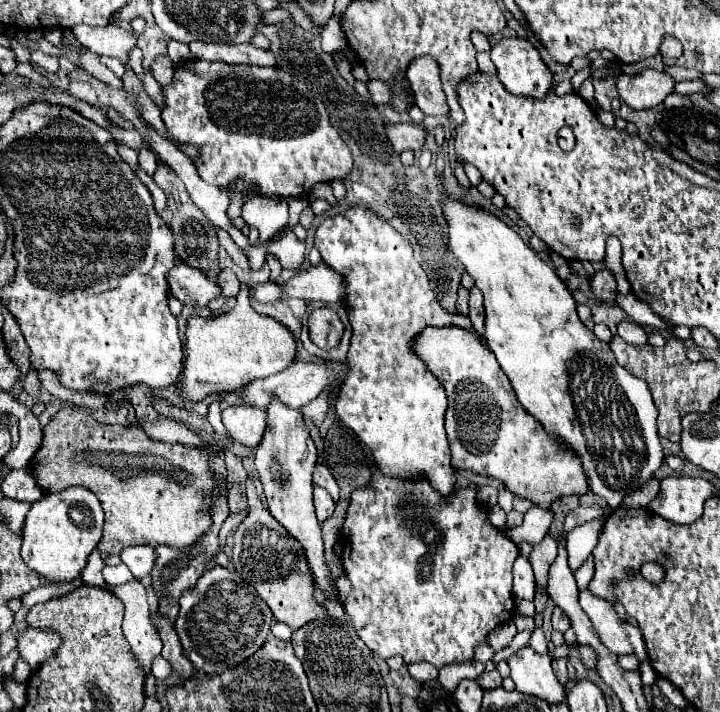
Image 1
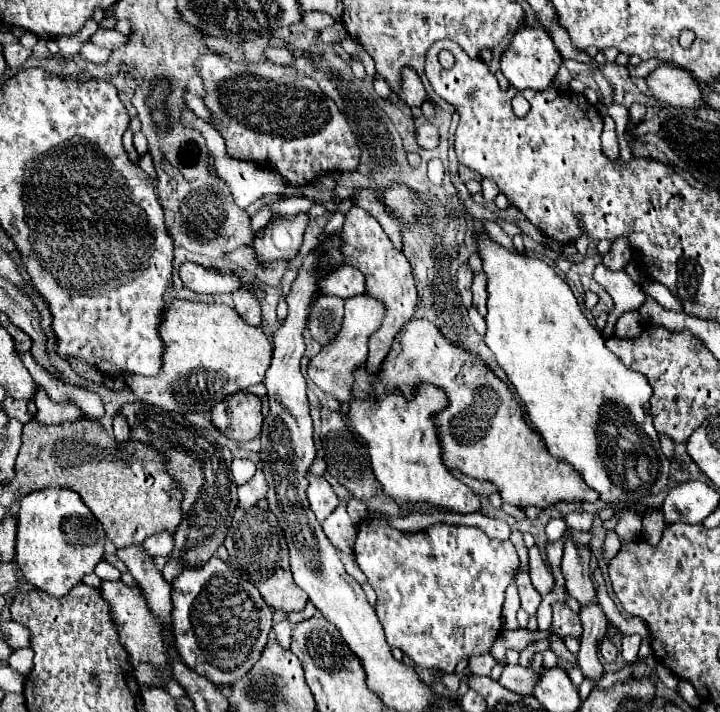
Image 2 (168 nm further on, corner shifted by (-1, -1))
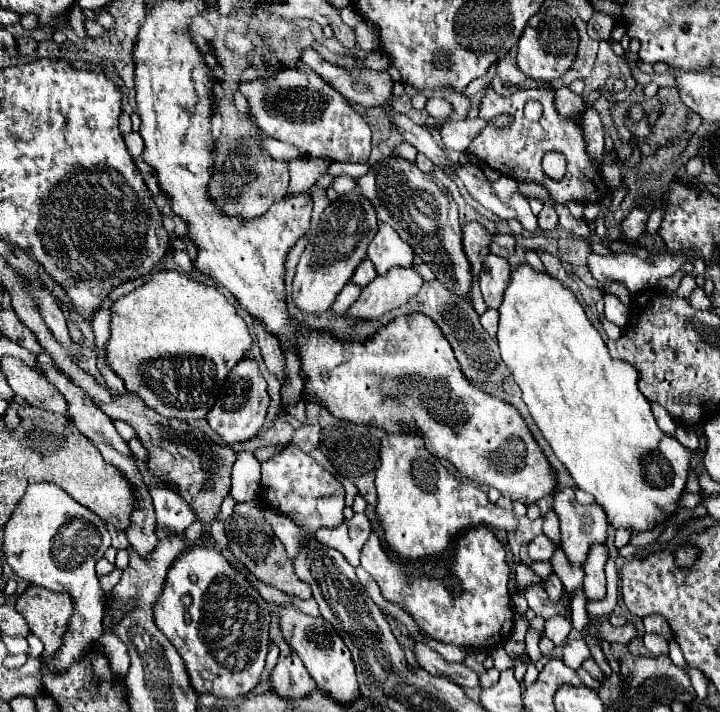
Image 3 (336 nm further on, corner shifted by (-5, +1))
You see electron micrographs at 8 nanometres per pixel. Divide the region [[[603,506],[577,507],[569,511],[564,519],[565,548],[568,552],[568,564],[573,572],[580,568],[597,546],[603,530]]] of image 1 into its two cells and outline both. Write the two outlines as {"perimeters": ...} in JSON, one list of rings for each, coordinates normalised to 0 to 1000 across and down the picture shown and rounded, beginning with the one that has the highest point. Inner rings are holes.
{"perimeters":[[[[824,711],[824,712],[801,712],[790,718],[783,729],[783,750],[788,750],[793,743],[804,737],[810,737],[814,732],[822,732],[826,729],[839,729],[839,713],[838,711]]],[[[839,729],[814,732],[785,750],[789,792],[796,803],[801,802],[806,794],[822,779],[839,736]]]]}

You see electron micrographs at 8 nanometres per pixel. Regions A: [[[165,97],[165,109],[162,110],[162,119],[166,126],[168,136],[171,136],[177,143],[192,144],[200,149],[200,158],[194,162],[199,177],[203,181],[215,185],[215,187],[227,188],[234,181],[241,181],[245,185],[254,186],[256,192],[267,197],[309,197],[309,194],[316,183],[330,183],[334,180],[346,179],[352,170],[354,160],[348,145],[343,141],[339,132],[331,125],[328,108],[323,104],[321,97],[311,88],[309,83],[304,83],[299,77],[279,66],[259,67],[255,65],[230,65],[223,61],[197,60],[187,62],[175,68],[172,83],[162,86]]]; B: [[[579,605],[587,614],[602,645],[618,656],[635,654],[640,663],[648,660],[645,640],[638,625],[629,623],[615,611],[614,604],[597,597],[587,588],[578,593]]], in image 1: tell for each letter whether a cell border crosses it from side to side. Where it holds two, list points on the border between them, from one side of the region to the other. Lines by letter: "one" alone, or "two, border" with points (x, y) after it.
A: one
B: one

